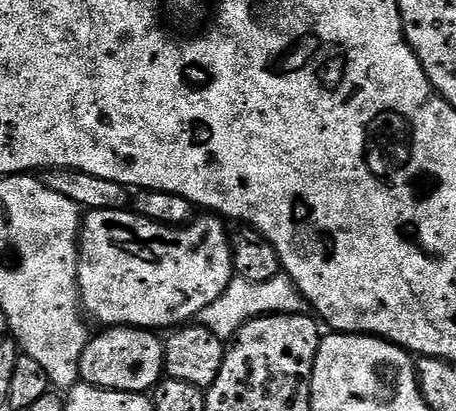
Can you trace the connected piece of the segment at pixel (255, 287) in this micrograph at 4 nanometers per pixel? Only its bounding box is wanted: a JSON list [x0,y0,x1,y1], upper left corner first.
[199,275,306,342]

